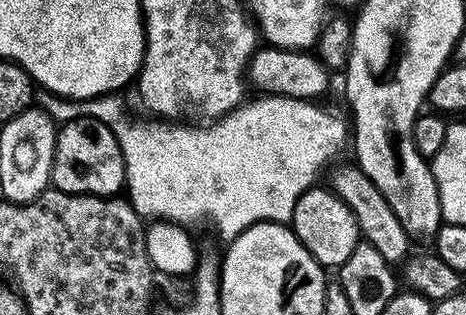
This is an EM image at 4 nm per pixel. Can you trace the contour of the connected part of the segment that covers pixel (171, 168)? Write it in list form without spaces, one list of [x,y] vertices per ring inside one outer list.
[[[41,92],[37,96],[37,106],[39,109],[51,116],[58,125],[68,124],[70,121],[77,121],[79,118],[92,117],[95,121],[106,123],[110,126],[122,147],[123,161],[126,163],[127,169],[127,186],[126,191],[132,206],[140,214],[141,217],[150,221],[169,221],[172,224],[178,224],[183,227],[193,227],[192,225],[200,225],[204,222],[214,225],[225,241],[236,240],[248,229],[260,224],[289,224],[294,215],[298,199],[301,195],[308,193],[311,188],[317,184],[318,175],[325,171],[334,163],[340,153],[345,149],[346,143],[350,141],[350,127],[338,115],[322,109],[313,102],[300,101],[286,97],[261,96],[258,100],[251,103],[245,102],[234,112],[230,112],[227,116],[215,120],[212,125],[206,129],[194,129],[192,127],[182,127],[183,125],[173,125],[164,121],[149,121],[150,123],[142,123],[140,121],[130,121],[126,119],[126,107],[121,100],[122,97],[113,95],[110,97],[100,97],[98,100],[90,101],[68,101],[62,97],[56,97],[52,93]]]

